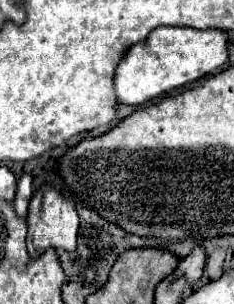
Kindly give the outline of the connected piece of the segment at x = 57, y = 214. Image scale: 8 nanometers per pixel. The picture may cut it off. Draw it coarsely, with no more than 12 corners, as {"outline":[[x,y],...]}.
{"outline":[[51,187],[29,203],[27,249],[77,249],[75,205]]}

